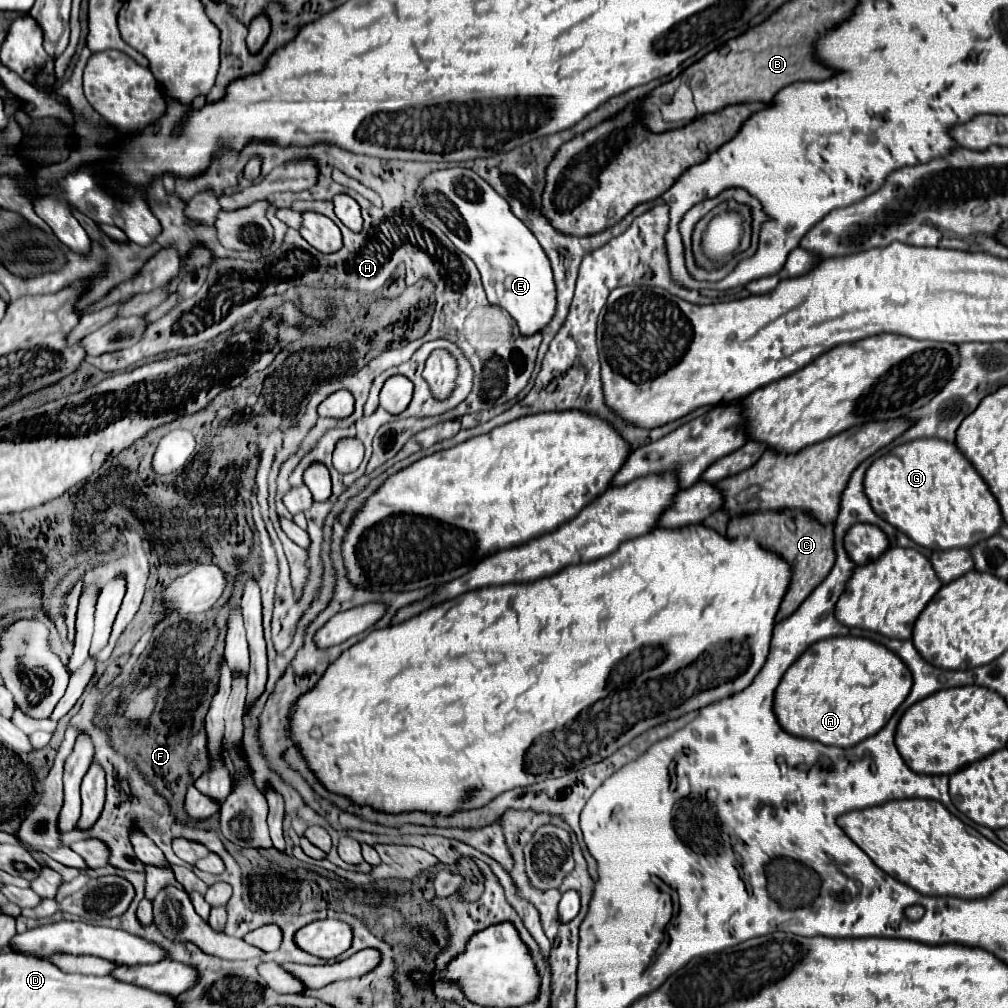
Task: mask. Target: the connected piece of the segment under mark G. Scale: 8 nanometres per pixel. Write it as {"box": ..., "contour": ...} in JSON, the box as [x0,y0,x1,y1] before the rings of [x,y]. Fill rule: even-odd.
{"box":[864,440,1002,550],"contour":[[[912,440],[876,458],[864,474],[864,494],[882,520],[930,550],[970,548],[1002,526],[996,498],[952,442]]]}

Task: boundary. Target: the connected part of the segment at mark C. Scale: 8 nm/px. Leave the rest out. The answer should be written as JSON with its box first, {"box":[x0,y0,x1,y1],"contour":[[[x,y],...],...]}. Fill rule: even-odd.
{"box":[728,510,834,622],"contour":[[[782,510],[782,512],[760,512],[760,514],[746,514],[746,516],[736,516],[728,522],[728,538],[750,538],[756,540],[764,550],[774,552],[780,558],[786,558],[792,570],[792,582],[782,598],[780,610],[776,614],[776,622],[792,616],[798,606],[810,596],[810,592],[830,574],[834,566],[834,532],[832,524],[822,526],[808,514],[800,510]]]}

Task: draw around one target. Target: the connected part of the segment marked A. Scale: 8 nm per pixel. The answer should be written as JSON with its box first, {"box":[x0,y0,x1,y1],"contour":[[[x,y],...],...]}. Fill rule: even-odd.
{"box":[774,636,912,748],"contour":[[[838,636],[812,644],[774,690],[774,714],[782,730],[826,746],[850,748],[874,736],[912,688],[906,664],[868,638]]]}

